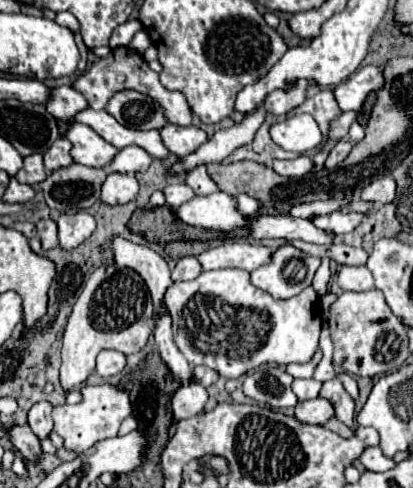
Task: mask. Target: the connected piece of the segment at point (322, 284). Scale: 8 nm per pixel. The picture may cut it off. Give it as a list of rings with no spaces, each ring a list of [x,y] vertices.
[[[323,260],[321,262],[321,266],[319,266],[319,270],[315,272],[315,278],[313,278],[313,288],[315,288],[315,292],[319,294],[319,296],[323,296],[325,292],[327,292],[327,288],[329,288],[329,280],[331,280],[331,272],[329,272],[329,260]]]

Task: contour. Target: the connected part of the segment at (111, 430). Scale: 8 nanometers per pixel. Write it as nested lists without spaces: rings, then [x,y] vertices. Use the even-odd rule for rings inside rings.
[[[109,382],[97,384],[97,386],[81,386],[81,394],[83,394],[83,400],[79,404],[73,404],[73,406],[63,404],[53,408],[53,422],[55,422],[53,430],[65,440],[65,448],[77,454],[89,450],[99,440],[117,436],[121,422],[133,414],[129,392]]]

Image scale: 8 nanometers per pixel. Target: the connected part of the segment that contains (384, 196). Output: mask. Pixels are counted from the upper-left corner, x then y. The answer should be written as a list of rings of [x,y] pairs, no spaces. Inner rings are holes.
[[[383,176],[371,182],[361,192],[363,202],[377,202],[377,204],[389,204],[395,200],[395,196],[397,196],[397,184],[391,176]]]

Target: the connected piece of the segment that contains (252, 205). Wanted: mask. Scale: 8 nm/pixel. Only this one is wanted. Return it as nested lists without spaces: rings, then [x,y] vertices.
[[[239,194],[239,196],[235,198],[235,202],[237,202],[237,210],[239,210],[241,214],[247,214],[247,216],[255,214],[257,208],[259,208],[259,202],[257,202],[255,198],[247,196],[247,194]]]

